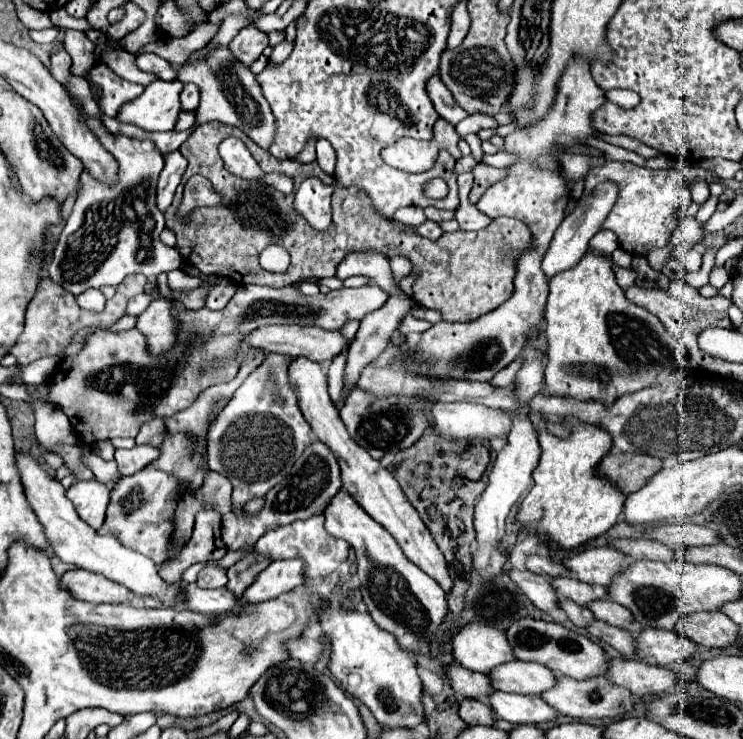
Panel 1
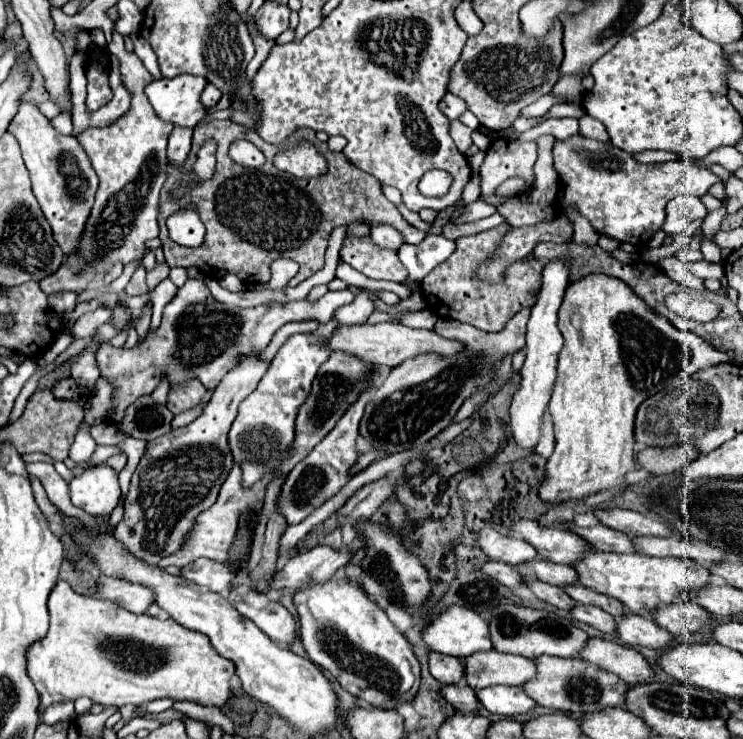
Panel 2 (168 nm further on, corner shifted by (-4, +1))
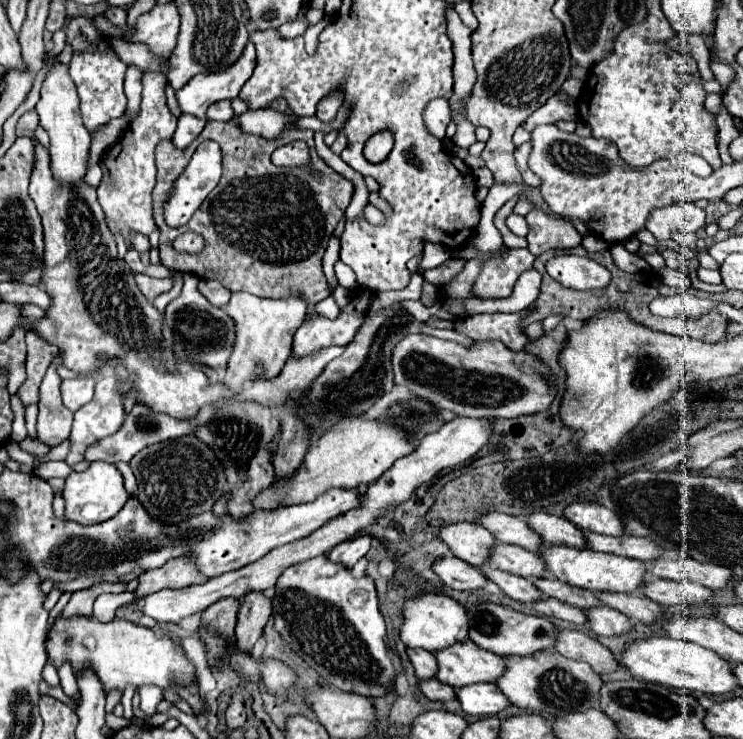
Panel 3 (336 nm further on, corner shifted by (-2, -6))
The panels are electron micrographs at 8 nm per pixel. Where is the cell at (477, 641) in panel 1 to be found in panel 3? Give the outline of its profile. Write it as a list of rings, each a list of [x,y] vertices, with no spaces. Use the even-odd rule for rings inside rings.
[[[420,593],[404,601],[400,639],[406,647],[422,647],[430,653],[468,639],[466,609],[444,593]]]

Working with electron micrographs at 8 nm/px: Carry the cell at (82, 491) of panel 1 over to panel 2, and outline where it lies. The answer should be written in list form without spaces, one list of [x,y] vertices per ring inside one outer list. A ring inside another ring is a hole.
[[[108,464],[86,468],[70,482],[70,498],[74,506],[94,516],[110,514],[120,500],[118,474]]]

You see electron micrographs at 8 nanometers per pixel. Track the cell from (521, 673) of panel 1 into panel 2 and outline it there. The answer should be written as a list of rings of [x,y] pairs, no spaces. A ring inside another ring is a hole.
[[[498,650],[488,652],[476,652],[466,658],[466,682],[474,690],[486,688],[486,686],[524,686],[532,676],[536,676],[534,660],[516,656],[516,654],[504,654]]]

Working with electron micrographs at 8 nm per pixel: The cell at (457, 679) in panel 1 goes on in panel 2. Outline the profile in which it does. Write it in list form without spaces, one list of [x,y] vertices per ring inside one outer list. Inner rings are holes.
[[[430,652],[430,674],[440,684],[460,684],[464,680],[464,662],[460,658]]]

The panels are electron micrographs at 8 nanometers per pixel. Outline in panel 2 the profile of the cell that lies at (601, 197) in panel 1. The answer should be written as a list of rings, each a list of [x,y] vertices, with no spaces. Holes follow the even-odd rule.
[[[556,258],[544,266],[542,288],[536,298],[536,304],[532,306],[532,314],[526,326],[526,360],[520,370],[520,384],[510,404],[510,430],[516,446],[522,450],[534,450],[538,446],[542,416],[552,396],[552,388],[556,384],[556,362],[558,362],[558,352],[562,350],[564,344],[556,322],[558,322],[558,308],[562,304],[562,296],[568,286],[568,280],[570,280],[568,258]]]

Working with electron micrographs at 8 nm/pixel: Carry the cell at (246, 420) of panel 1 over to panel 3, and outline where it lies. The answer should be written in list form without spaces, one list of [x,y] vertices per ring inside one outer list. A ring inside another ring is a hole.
[[[356,285],[354,289],[350,289],[350,303],[340,309],[340,315],[338,315],[334,321],[312,311],[312,313],[304,319],[304,323],[298,327],[298,331],[296,331],[296,335],[294,335],[292,353],[294,353],[294,355],[308,355],[308,353],[314,353],[314,351],[318,351],[318,349],[322,349],[322,347],[330,347],[330,345],[342,345],[342,347],[344,347],[344,345],[348,345],[348,343],[354,339],[354,335],[356,335],[356,331],[360,329],[360,325],[364,323],[364,317],[366,317],[366,313],[368,313],[370,305],[372,305],[372,299],[374,299],[374,293],[372,293],[370,289]]]

